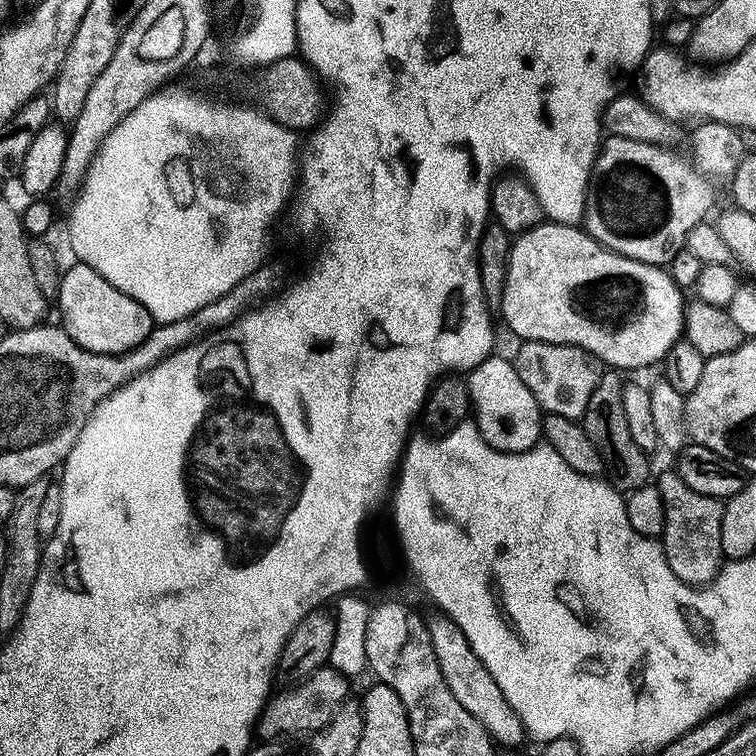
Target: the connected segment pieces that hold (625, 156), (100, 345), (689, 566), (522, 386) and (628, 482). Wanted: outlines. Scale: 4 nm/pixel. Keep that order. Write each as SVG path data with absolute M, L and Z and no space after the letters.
M713 120L700 122L695 125L696 129L692 132L692 160L688 156L683 156L677 149L672 146L663 144L651 144L650 142L639 142L632 138L623 138L618 135L607 135L601 141L601 150L597 153L595 164L592 167L592 174L588 185L587 201L584 204L584 219L582 227L589 236L595 238L603 248L609 248L611 252L622 254L626 258L634 258L638 262L646 262L649 266L668 266L671 260L679 251L686 248L690 230L694 226L705 223L709 219L708 211L712 208L712 203L716 200L716 188L712 185L712 179L731 181L735 170L738 168L740 160L745 156L746 146L744 146L745 137L729 124L719 124Z
M79 262L73 268L63 269L60 277L60 320L64 331L78 342L80 348L103 356L121 356L139 346L152 333L152 315L130 294L122 294L118 286L110 286L98 270Z
M675 470L664 472L658 487L665 507L665 526L662 535L664 553L670 568L682 582L703 586L710 584L720 572L726 557L722 550L722 514L724 504L719 499L690 489Z
M499 354L487 356L477 368L467 373L466 379L472 399L471 415L490 447L499 452L528 452L541 443L544 430L542 409L509 357L507 360Z
M616 370L601 371L598 386L594 386L594 394L590 394L590 402L586 402L582 423L590 442L594 442L594 446L598 446L598 454L604 463L608 483L617 492L629 494L649 483L648 460L650 460L650 456L637 446L630 434L628 423L626 423L626 413L622 406L622 394L626 380L625 377L620 376L623 375Z

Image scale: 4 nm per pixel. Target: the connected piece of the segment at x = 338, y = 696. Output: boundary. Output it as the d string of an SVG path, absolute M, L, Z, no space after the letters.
M325 666L314 670L314 674L310 674L305 680L288 686L285 692L277 691L260 714L259 735L261 732L264 735L263 739L271 742L277 738L296 738L301 734L316 732L326 727L341 704L349 699L348 684L350 684L349 677L343 676L337 668Z

